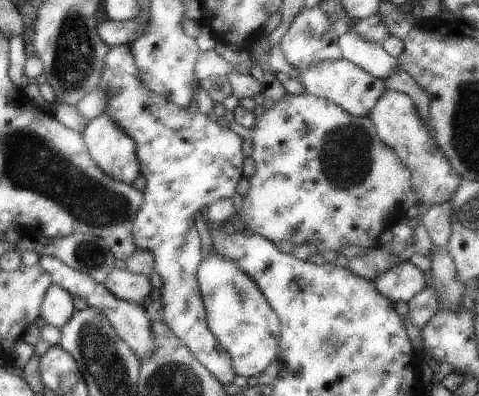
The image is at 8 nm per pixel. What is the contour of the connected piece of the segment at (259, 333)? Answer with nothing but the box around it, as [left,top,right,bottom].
[198,251,281,377]

